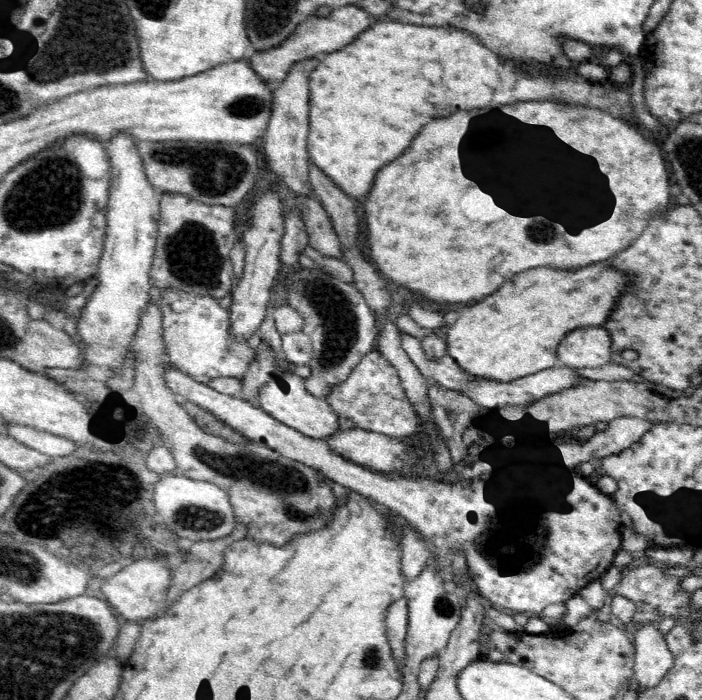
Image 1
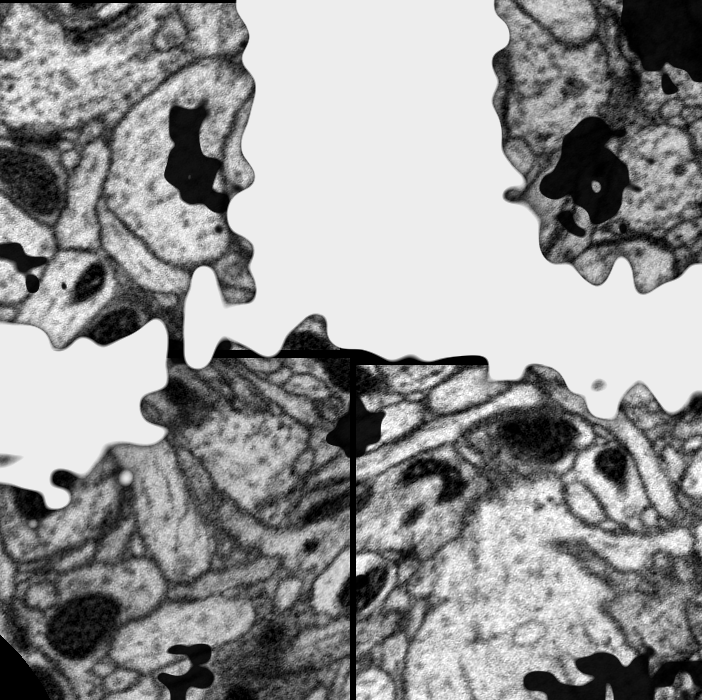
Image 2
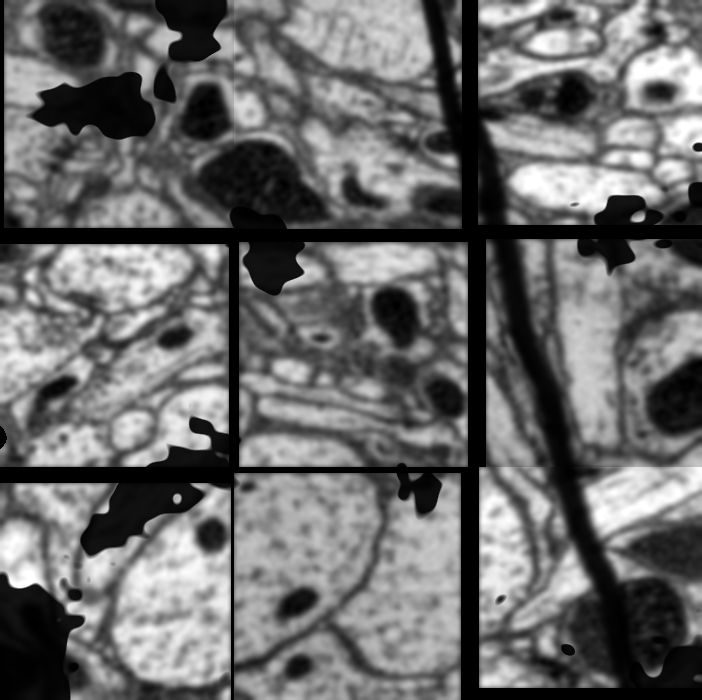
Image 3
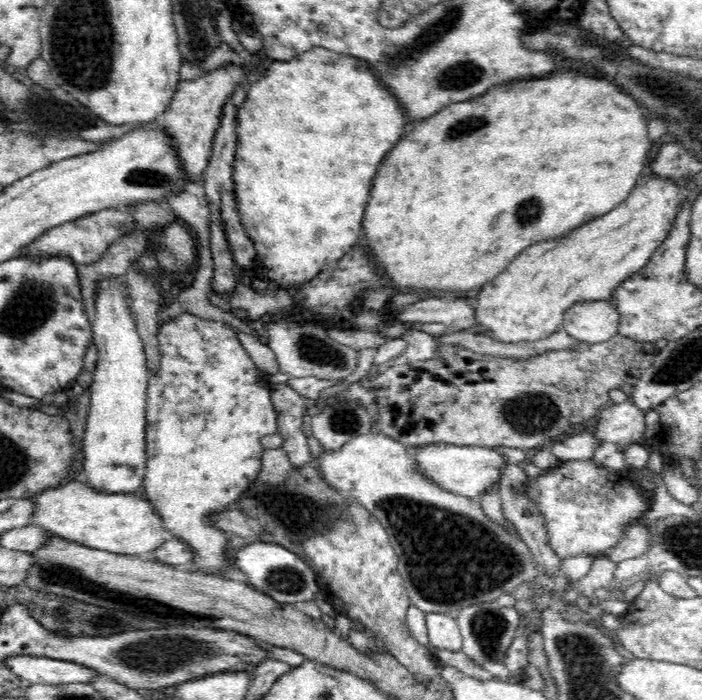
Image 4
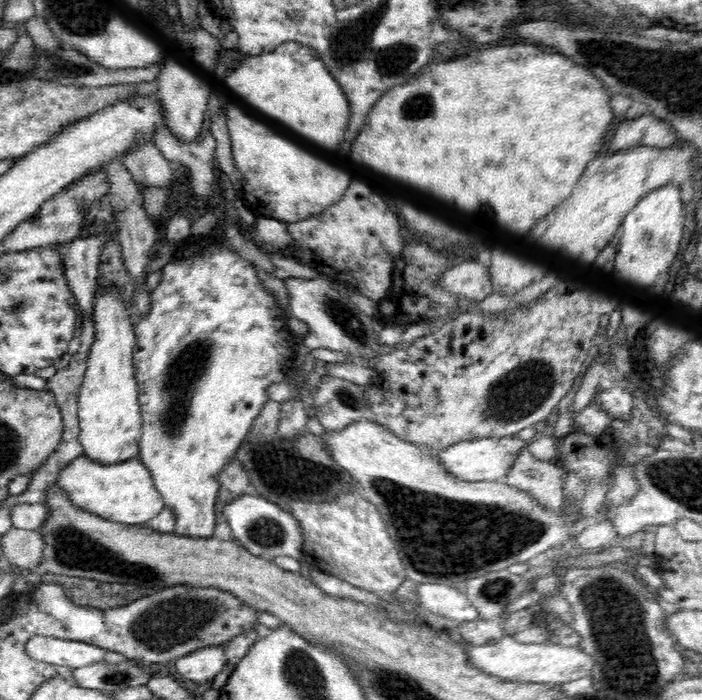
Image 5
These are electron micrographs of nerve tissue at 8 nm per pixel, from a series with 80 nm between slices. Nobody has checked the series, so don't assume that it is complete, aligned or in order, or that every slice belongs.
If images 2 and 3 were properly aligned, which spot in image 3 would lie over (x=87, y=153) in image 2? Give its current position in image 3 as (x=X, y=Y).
(x=519, y=635)

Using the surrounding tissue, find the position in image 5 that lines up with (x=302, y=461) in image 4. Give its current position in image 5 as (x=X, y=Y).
(x=298, y=417)

